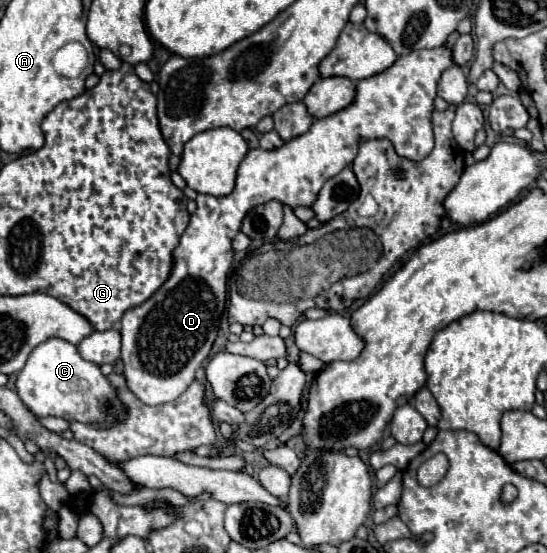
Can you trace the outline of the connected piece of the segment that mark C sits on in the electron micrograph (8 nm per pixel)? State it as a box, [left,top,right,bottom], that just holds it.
[16,339,126,427]

